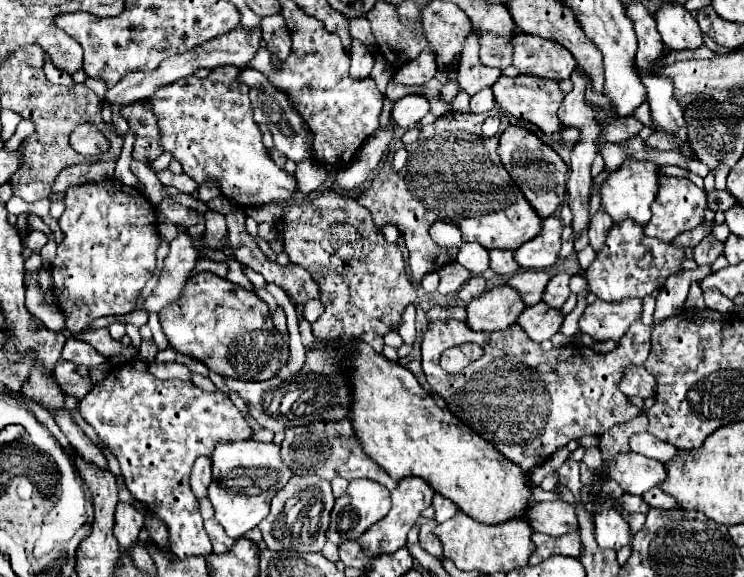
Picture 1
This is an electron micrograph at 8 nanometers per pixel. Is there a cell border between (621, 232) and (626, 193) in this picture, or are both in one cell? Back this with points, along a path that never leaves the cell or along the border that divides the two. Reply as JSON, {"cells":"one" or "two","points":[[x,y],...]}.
{"cells":"two","points":[[613,223],[621,223],[627,220],[627,218],[632,218],[633,222],[636,222],[639,226],[643,226]]}

